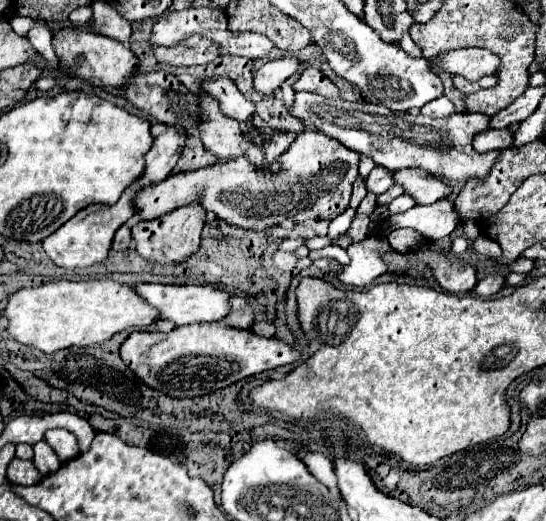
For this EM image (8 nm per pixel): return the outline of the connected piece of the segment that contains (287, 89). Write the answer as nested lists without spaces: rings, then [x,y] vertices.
[[[300,63],[298,71],[286,80],[286,84],[282,84],[282,94],[284,94],[284,104],[286,104],[286,108],[290,110],[290,106],[292,106],[292,96],[294,96],[294,90],[292,89],[292,84],[297,81],[306,68],[307,63]]]

